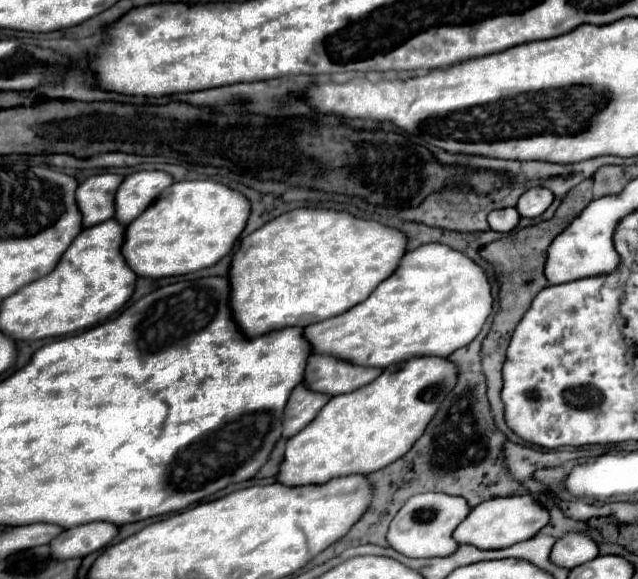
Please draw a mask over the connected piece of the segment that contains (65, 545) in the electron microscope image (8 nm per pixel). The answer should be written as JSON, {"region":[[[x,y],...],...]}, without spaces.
{"region":[[[87,523],[87,525],[77,525],[71,529],[65,529],[53,543],[49,543],[49,553],[53,559],[65,561],[65,559],[75,559],[75,557],[85,557],[107,543],[117,535],[117,525],[111,523]]]}

